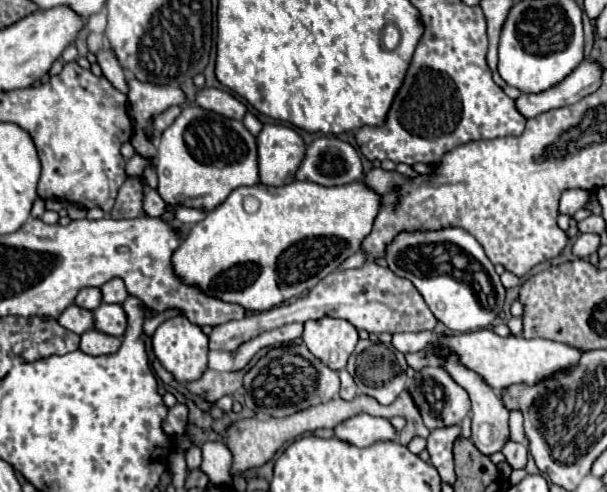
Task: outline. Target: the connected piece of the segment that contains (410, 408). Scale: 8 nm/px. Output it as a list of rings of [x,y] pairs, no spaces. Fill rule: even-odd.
[[[403,391],[391,405],[381,405],[377,401],[373,401],[373,397],[369,395],[357,395],[355,399],[351,401],[343,401],[341,397],[335,397],[333,401],[327,401],[325,405],[315,405],[313,409],[303,409],[301,413],[293,413],[289,417],[281,417],[281,419],[267,419],[267,421],[261,421],[261,419],[241,419],[239,423],[231,425],[229,431],[227,431],[227,447],[231,449],[233,453],[233,469],[231,473],[237,475],[249,467],[259,467],[263,465],[265,461],[269,461],[283,445],[287,439],[295,439],[303,433],[311,433],[315,429],[321,429],[321,427],[337,427],[341,421],[353,417],[353,415],[359,415],[359,413],[369,413],[369,415],[377,415],[377,417],[395,417],[395,415],[403,415],[407,419],[407,433],[399,433],[399,443],[401,445],[407,445],[413,437],[429,437],[429,429],[423,425],[423,419],[419,415],[419,409],[415,407],[411,395],[407,391]]]

